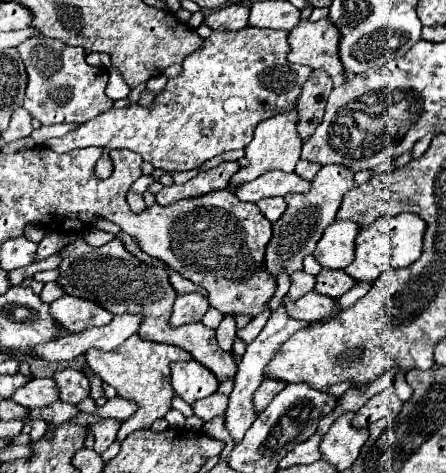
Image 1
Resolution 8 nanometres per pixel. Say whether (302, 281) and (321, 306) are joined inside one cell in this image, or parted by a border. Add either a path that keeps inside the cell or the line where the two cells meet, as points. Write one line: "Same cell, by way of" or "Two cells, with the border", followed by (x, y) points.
Two cells, with the border (285, 302), (296, 300), (297, 298), (306, 295), (306, 293), (310, 293), (310, 291), (314, 290)

